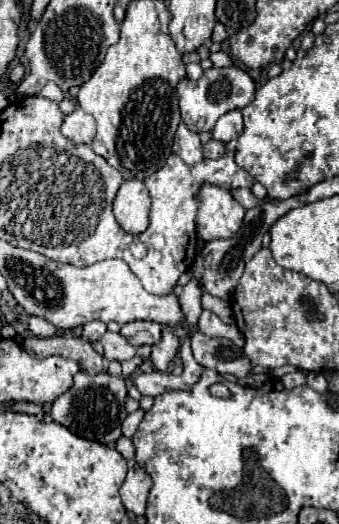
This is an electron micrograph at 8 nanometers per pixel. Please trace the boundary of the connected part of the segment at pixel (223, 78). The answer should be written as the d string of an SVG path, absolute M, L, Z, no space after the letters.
M229 66L229 68L221 68L221 70L211 68L199 80L183 78L177 86L177 94L179 94L181 118L187 124L187 128L191 128L193 132L205 132L205 130L213 130L215 122L225 112L245 108L255 98L255 82L239 66Z

